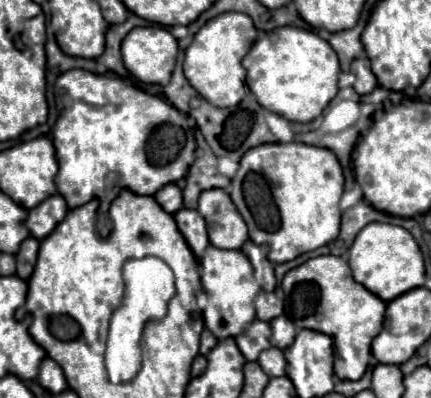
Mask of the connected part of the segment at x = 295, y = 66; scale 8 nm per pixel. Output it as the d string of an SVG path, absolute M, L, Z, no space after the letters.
M283 26L264 33L247 52L243 66L247 70L247 86L257 102L293 122L317 118L339 90L337 78L341 68L337 54L329 42L303 28Z

